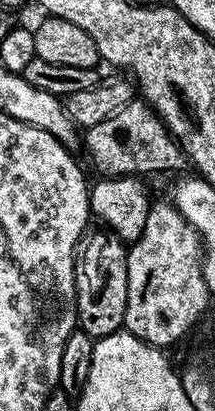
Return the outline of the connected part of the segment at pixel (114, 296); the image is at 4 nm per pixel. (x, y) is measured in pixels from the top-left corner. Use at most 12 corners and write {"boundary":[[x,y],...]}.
{"boundary":[[88,232],[75,262],[78,328],[123,329],[128,246]]}

